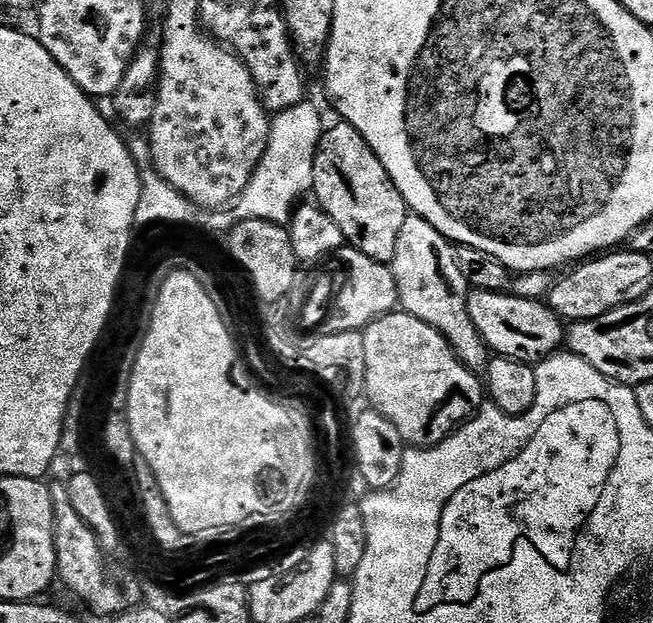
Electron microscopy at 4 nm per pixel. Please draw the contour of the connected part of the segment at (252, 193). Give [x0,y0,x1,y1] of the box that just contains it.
[231,102,325,225]

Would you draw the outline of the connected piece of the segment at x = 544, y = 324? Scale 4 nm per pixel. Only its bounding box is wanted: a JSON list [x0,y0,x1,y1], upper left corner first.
[469,291,566,362]

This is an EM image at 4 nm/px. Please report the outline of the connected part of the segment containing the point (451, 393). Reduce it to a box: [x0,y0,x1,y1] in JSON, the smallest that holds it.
[363,312,486,448]

